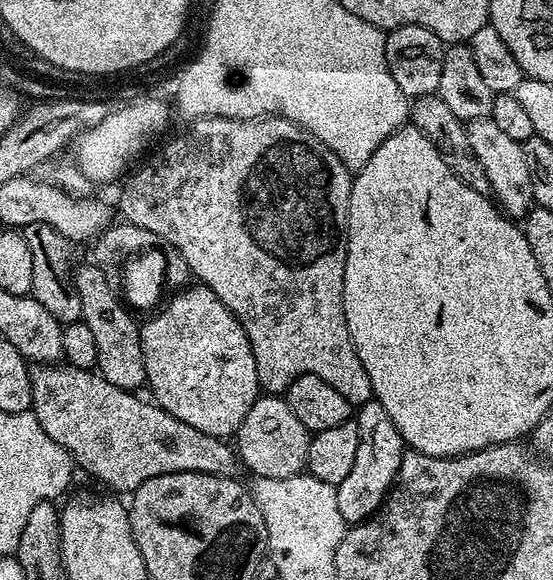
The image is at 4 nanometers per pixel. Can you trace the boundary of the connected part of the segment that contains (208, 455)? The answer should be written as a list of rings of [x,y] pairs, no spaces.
[[[40,363],[31,370],[31,375],[32,407],[30,412],[38,419],[38,423],[42,423],[42,431],[46,431],[46,435],[50,435],[50,439],[54,439],[54,443],[61,445],[72,456],[73,462],[79,468],[81,465],[90,476],[97,477],[102,484],[109,485],[110,488],[124,493],[120,495],[131,494],[132,490],[142,483],[146,483],[146,479],[154,479],[163,473],[209,473],[210,475],[233,479],[241,476],[239,473],[240,471],[242,472],[242,464],[237,450],[231,444],[228,446],[229,442],[225,438],[206,435],[206,431],[198,431],[198,427],[190,427],[190,423],[182,423],[182,419],[174,419],[174,415],[170,415],[163,407],[153,403],[151,400],[145,399],[143,401],[140,395],[135,392],[122,387],[114,387],[114,383],[106,383],[106,379],[101,377],[99,372],[90,369],[75,369],[73,365],[64,363]]]

